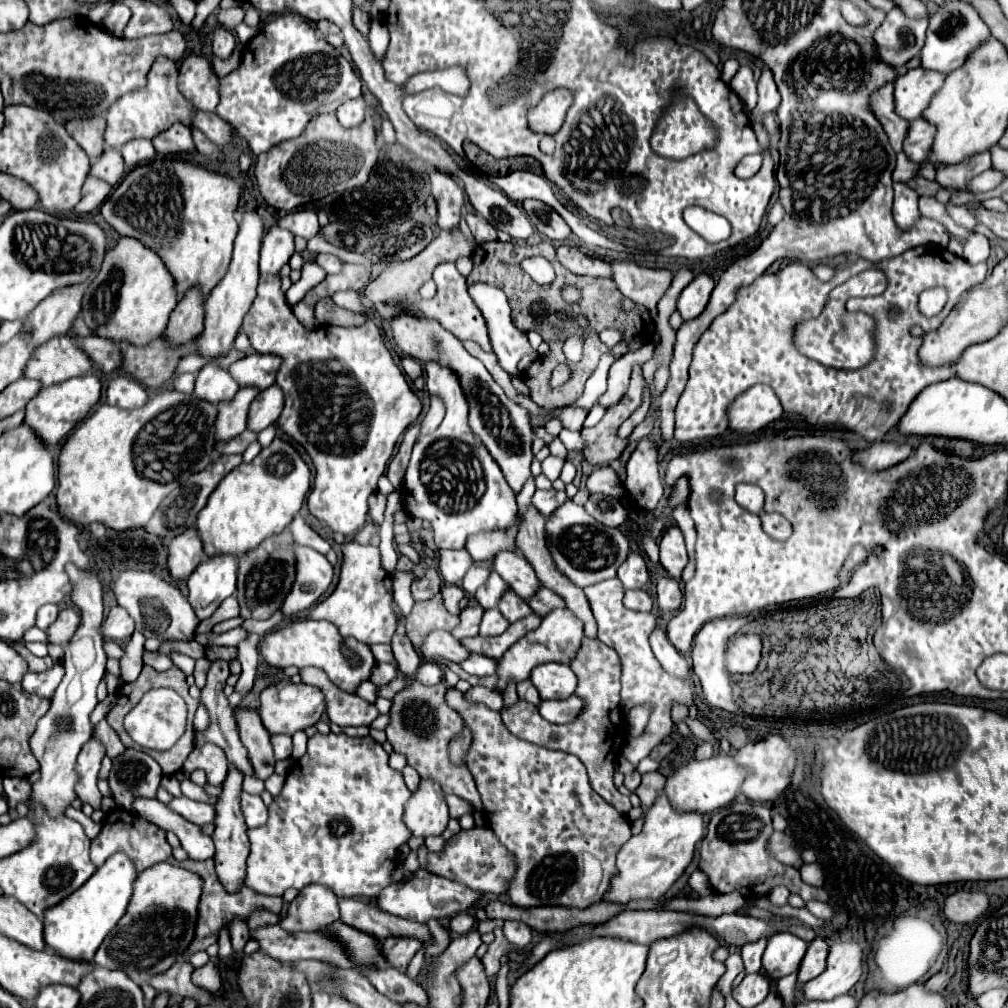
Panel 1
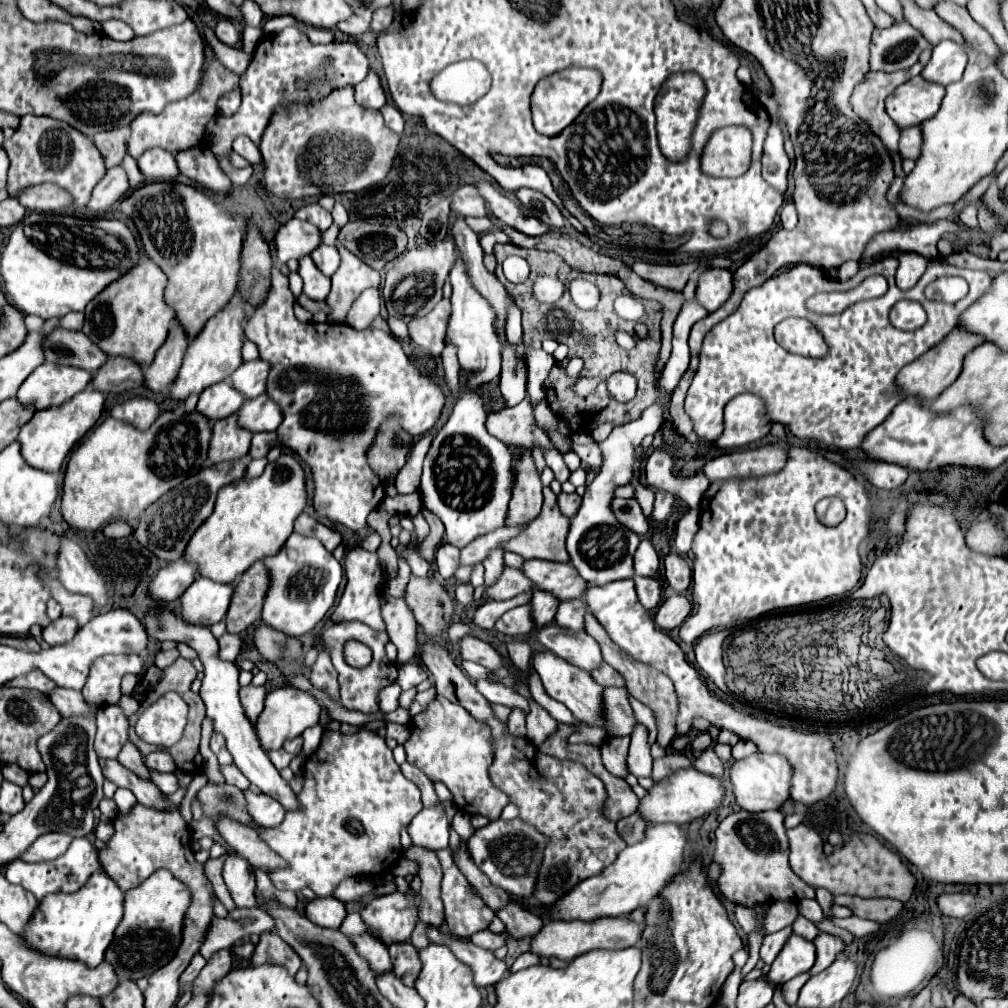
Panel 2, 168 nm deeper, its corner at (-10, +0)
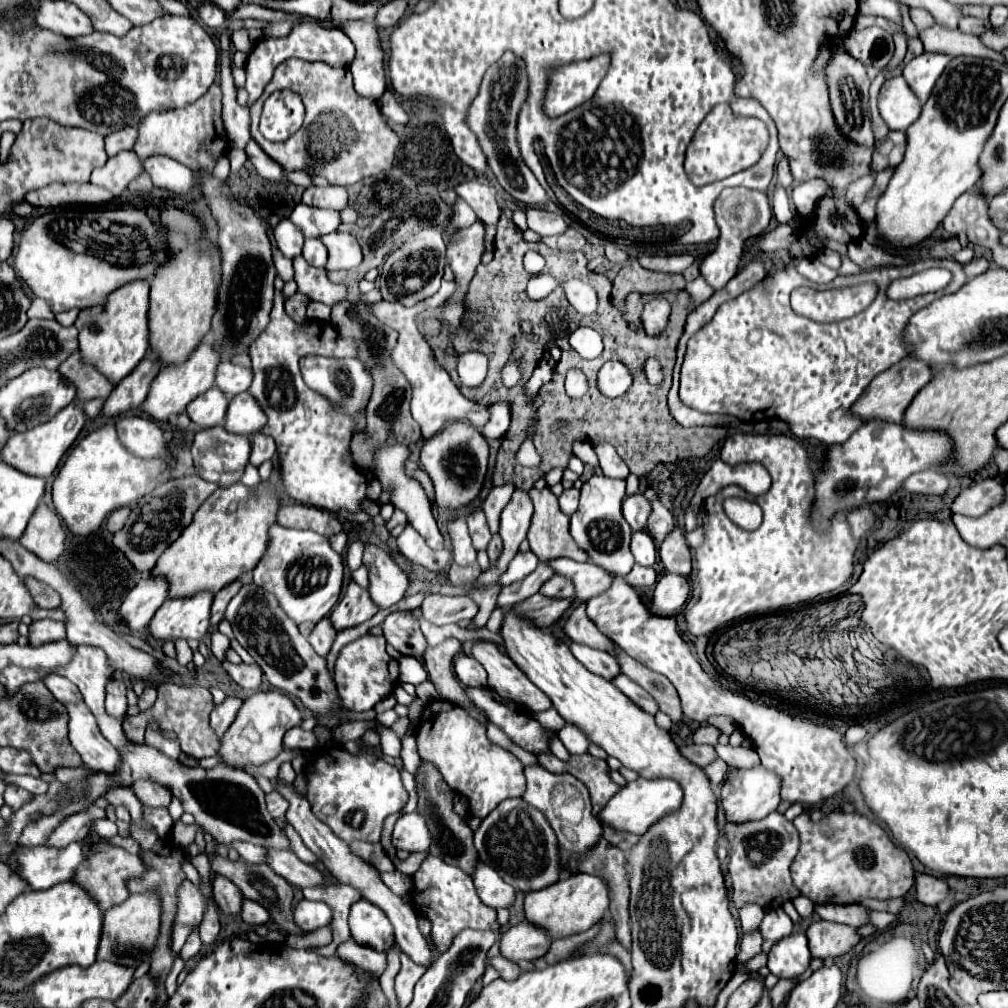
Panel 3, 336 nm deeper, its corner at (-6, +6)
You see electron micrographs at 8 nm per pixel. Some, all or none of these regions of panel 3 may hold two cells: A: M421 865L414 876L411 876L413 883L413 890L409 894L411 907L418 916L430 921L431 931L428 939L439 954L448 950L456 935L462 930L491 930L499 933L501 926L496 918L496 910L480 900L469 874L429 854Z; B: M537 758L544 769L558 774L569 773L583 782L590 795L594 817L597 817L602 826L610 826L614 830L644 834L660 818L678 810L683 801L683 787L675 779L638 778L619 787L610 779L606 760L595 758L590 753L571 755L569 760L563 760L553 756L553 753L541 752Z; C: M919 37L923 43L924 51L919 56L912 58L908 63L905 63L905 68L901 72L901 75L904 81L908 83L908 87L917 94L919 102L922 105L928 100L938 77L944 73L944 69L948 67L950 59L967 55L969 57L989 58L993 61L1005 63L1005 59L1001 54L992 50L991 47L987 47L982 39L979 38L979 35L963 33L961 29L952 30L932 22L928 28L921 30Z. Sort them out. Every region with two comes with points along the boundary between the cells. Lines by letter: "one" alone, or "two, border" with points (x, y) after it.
A: one
B: two, border (619, 787), (601, 808), (598, 816)
C: two, border (924, 51), (945, 53), (951, 58)

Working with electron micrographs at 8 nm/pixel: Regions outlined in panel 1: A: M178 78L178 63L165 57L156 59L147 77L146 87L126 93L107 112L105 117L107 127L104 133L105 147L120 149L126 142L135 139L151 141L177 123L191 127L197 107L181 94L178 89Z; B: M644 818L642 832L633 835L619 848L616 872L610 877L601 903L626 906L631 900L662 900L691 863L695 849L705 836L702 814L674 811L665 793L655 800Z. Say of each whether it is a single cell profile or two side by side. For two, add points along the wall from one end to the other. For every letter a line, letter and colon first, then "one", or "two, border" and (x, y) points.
A: one
B: one

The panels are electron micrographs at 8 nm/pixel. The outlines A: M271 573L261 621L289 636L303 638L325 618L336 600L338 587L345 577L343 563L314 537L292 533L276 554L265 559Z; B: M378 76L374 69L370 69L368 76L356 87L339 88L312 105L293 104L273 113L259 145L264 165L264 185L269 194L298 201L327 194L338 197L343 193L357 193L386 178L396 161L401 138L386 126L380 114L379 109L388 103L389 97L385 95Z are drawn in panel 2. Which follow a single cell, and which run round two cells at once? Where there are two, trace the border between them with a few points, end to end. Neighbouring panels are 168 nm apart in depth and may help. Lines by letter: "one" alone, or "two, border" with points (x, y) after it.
A: one
B: two, border (355, 87), (354, 100), (362, 107), (378, 110)

